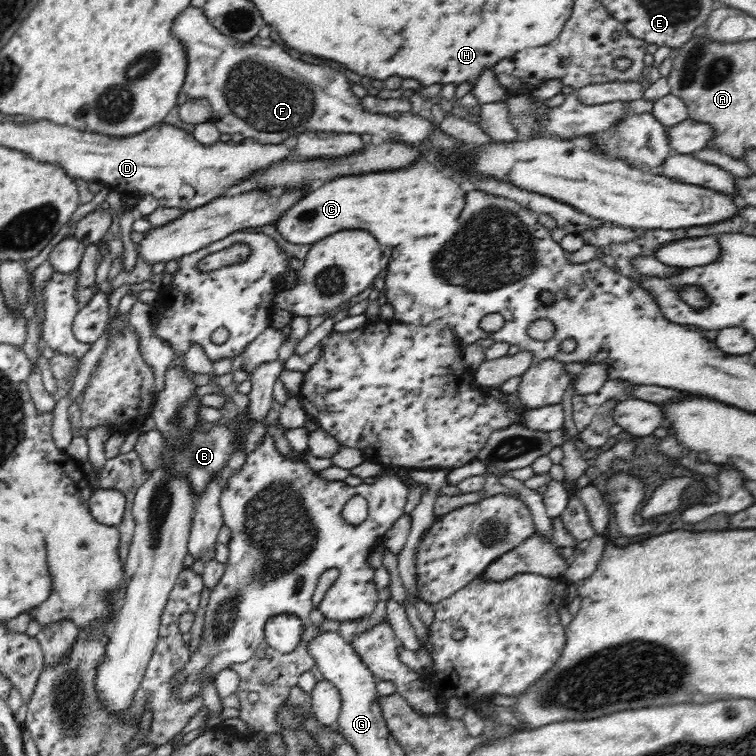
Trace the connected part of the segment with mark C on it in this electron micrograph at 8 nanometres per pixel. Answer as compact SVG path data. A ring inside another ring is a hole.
M416 164L402 172L366 174L354 178L338 178L307 192L271 226L284 240L297 245L314 245L340 230L366 230L384 246L403 245L410 238L430 236L440 226L450 224L464 206L465 192L456 182L438 172L434 165Z

